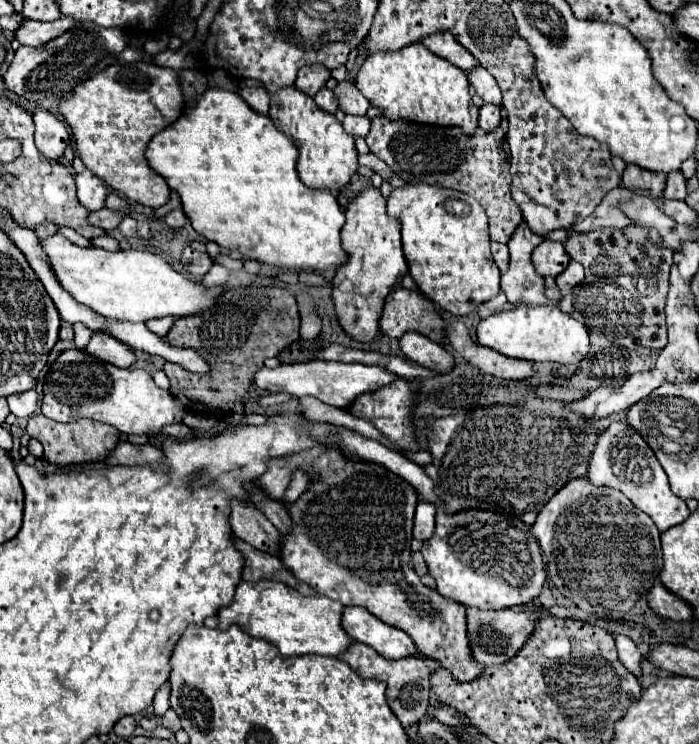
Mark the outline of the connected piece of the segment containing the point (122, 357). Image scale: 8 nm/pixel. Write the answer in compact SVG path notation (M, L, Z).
M94 334L86 346L86 352L118 368L128 368L136 360L134 352L128 346L124 346L122 342L108 334Z

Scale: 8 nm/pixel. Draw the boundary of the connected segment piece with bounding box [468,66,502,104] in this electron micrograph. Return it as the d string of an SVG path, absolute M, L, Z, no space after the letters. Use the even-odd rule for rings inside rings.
M476 66L476 70L472 70L472 74L468 74L468 80L476 88L476 94L484 102L494 102L494 104L500 104L502 102L500 88L498 88L496 80L482 66Z

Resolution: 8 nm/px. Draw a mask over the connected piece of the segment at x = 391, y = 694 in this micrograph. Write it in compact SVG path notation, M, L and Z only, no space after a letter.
M354 642L346 652L338 656L340 660L348 662L350 668L360 676L360 678L374 678L374 680L384 680L388 684L386 688L386 698L390 710L396 714L396 718L402 722L404 728L410 728L412 724L420 722L420 718L428 712L428 696L430 696L430 668L420 656L410 656L404 660L386 660L382 658L374 648L366 644Z

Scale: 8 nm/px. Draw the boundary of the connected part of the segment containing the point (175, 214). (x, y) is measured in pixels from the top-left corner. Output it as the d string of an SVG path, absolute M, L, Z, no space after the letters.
M172 210L170 214L164 216L164 222L168 226L172 226L172 228L182 228L188 222L188 218L186 218L186 214L182 210Z

